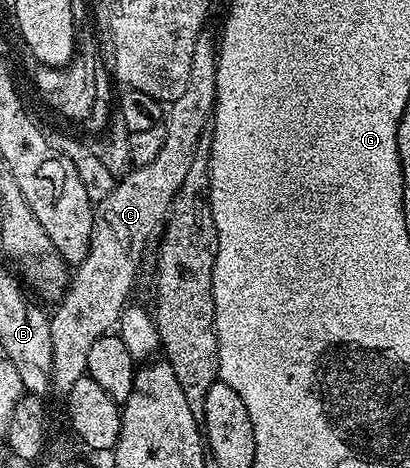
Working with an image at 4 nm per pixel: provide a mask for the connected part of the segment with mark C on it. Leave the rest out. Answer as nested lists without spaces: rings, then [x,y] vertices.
[[[203,29],[196,37],[196,49],[192,49],[192,73],[188,73],[188,86],[184,93],[169,104],[164,115],[164,145],[160,153],[148,165],[134,167],[126,176],[119,178],[114,184],[114,191],[107,195],[102,203],[94,208],[94,224],[92,225],[92,241],[84,261],[77,264],[75,273],[69,280],[66,294],[62,296],[58,307],[50,315],[50,332],[52,333],[52,369],[50,382],[53,390],[65,393],[76,385],[86,375],[88,352],[94,342],[102,335],[113,332],[122,317],[122,312],[128,306],[126,298],[138,279],[138,270],[142,267],[142,254],[146,251],[146,242],[150,234],[157,232],[163,224],[166,212],[170,210],[172,197],[176,197],[176,189],[184,185],[184,176],[192,165],[192,157],[196,157],[196,145],[202,135],[207,134],[214,117],[214,102],[216,101],[216,69],[218,68],[218,49],[216,39],[209,35],[209,30]]]

